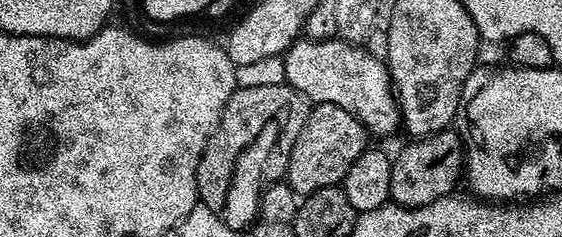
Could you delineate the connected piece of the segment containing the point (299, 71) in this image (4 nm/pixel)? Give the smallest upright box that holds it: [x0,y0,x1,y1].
[283,36,401,136]

